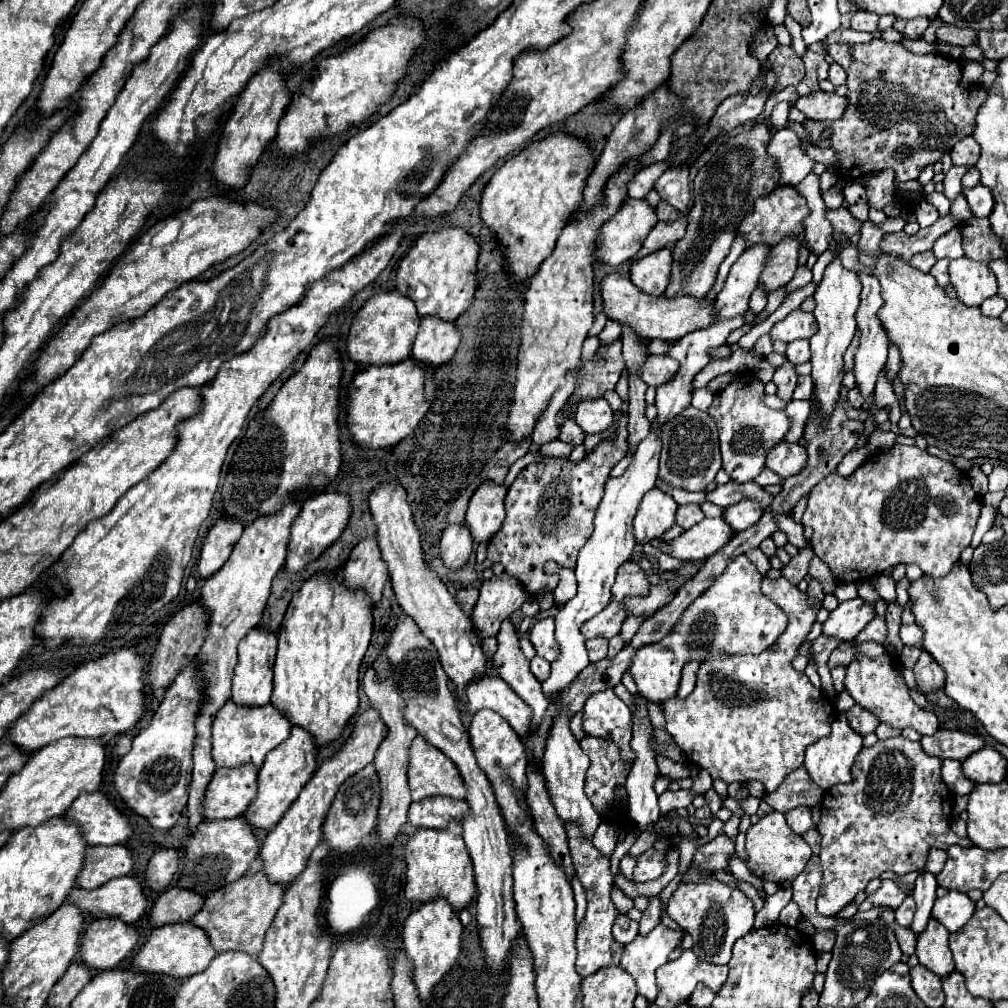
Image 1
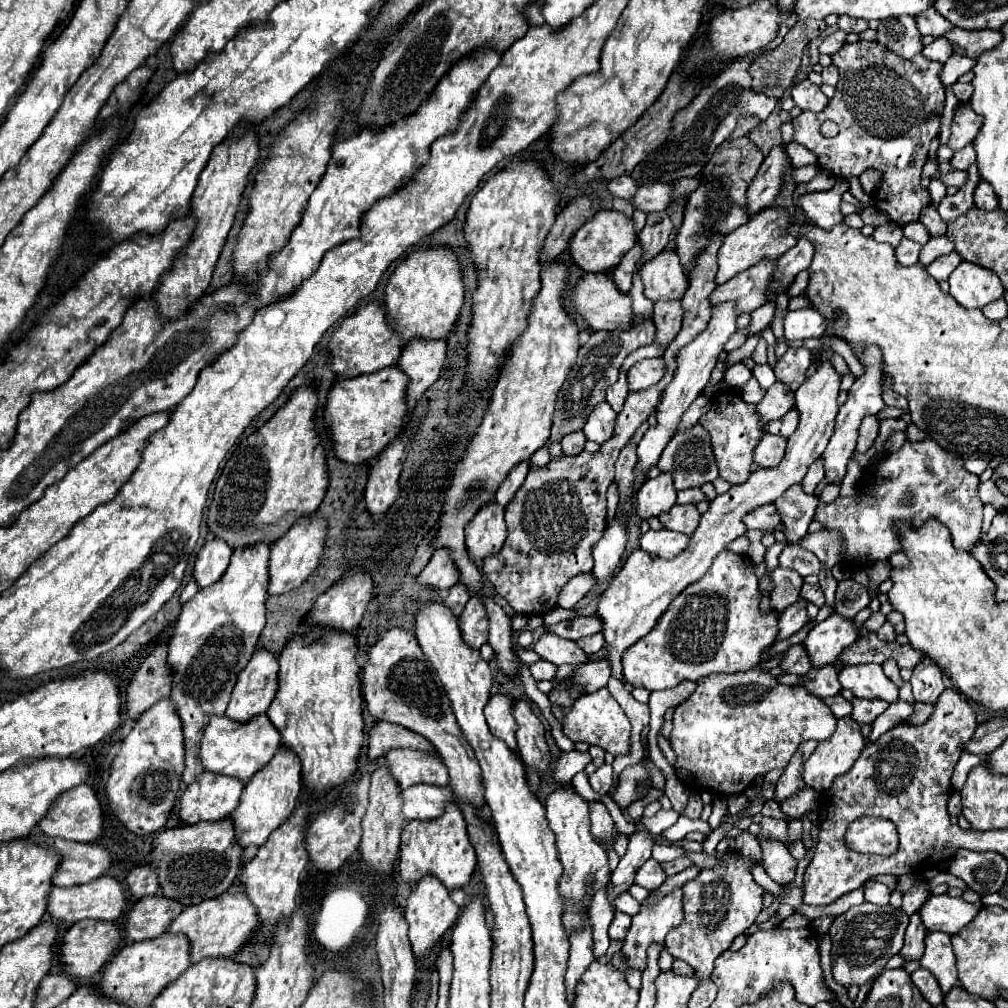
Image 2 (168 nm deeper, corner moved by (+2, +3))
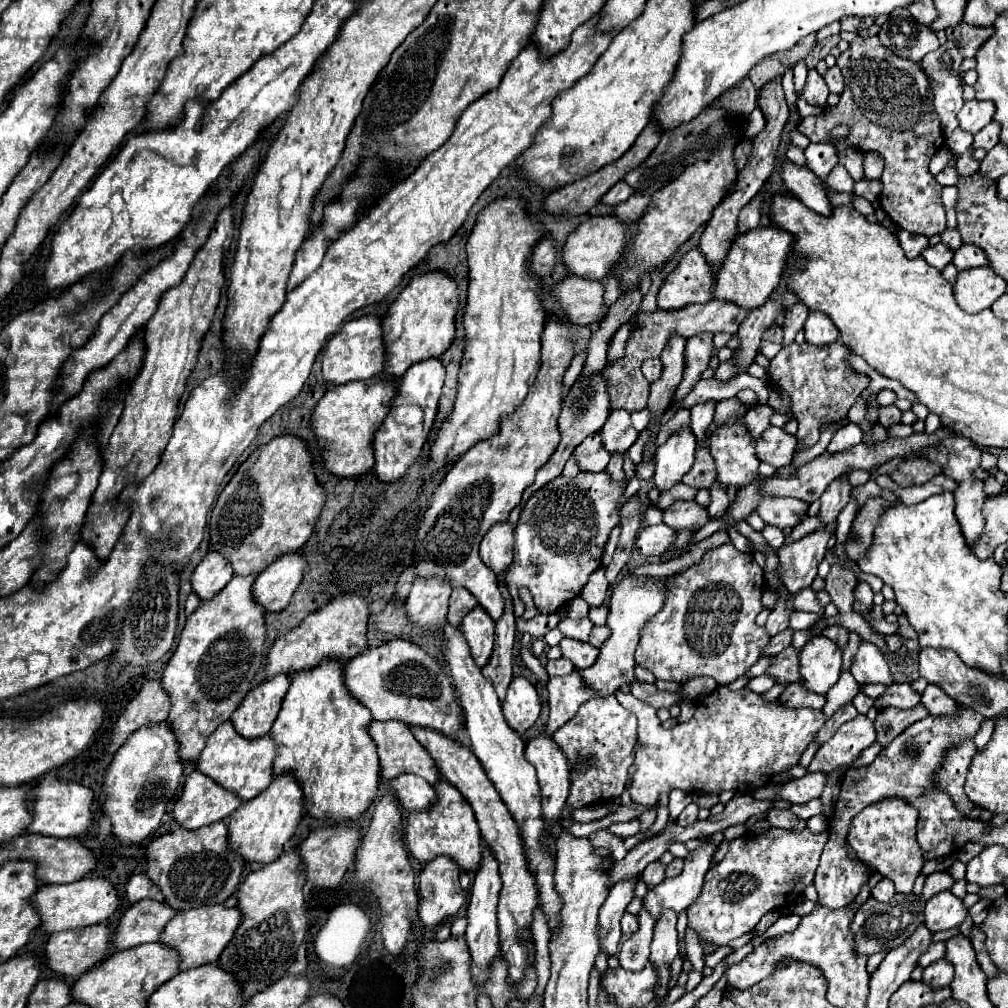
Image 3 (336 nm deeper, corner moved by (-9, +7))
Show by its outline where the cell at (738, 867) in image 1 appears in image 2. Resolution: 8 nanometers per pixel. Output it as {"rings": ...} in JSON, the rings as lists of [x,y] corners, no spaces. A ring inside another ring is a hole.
{"rings":[[[681,815],[674,825],[662,833],[662,836],[671,842],[676,842],[692,831],[709,834],[711,828],[708,822],[704,822],[701,819],[690,819]]]}

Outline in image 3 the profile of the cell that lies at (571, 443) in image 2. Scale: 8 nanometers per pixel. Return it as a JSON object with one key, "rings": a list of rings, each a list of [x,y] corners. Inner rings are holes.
{"rings":[[[597,434],[587,436],[583,444],[579,444],[573,452],[573,460],[583,472],[603,472],[609,464],[609,458],[611,454],[603,448],[603,442]]]}

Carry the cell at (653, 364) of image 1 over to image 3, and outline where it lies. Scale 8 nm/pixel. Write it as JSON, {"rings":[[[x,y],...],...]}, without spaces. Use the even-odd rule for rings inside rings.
{"rings":[[[655,358],[655,360],[645,360],[643,366],[641,366],[641,370],[643,370],[643,376],[645,376],[649,382],[653,382],[653,380],[659,380],[659,376],[661,376],[661,372],[663,372],[663,364],[661,364],[659,358]]]}

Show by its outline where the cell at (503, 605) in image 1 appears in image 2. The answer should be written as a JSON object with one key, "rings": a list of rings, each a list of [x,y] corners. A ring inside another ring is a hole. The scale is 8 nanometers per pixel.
{"rings":[[[474,594],[468,600],[464,612],[460,614],[460,628],[462,628],[464,640],[472,648],[480,648],[486,642],[486,638],[488,638],[488,614],[486,614],[482,596]]]}

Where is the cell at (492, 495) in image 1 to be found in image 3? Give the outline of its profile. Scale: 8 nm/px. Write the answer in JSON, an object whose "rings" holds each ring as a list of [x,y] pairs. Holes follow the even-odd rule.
{"rings":[[[501,522],[495,524],[485,538],[481,540],[481,548],[479,548],[481,560],[495,572],[503,572],[511,560],[513,560],[513,528],[509,526],[509,522]]]}

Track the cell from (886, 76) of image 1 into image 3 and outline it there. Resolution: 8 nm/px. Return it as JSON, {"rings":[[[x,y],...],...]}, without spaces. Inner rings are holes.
{"rings":[[[855,38],[849,48],[845,52],[841,52],[841,56],[837,58],[837,66],[841,68],[841,74],[845,78],[845,90],[841,94],[841,100],[835,108],[829,108],[829,114],[825,116],[809,116],[803,118],[799,122],[799,132],[803,132],[811,142],[831,142],[837,150],[843,148],[857,148],[863,152],[869,150],[877,150],[881,152],[883,160],[885,160],[885,170],[881,174],[881,182],[883,182],[883,192],[879,196],[881,207],[891,220],[913,234],[923,234],[927,238],[931,238],[933,234],[943,234],[943,230],[947,228],[947,218],[945,218],[945,208],[941,202],[941,190],[943,186],[935,182],[935,178],[929,172],[929,160],[931,156],[943,146],[945,138],[941,132],[941,122],[939,116],[933,108],[933,100],[931,100],[931,88],[929,88],[929,80],[921,70],[921,64],[911,62],[911,60],[903,60],[893,56],[893,52],[885,46],[881,46],[879,38]],[[837,124],[847,124],[851,128],[849,138],[845,140],[837,140],[833,142],[829,138],[829,132],[833,126]]]}

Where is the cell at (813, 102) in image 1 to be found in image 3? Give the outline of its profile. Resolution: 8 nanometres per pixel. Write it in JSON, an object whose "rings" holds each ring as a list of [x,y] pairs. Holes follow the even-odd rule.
{"rings":[[[815,68],[809,70],[807,82],[805,82],[805,88],[803,88],[801,96],[807,100],[807,104],[813,104],[813,106],[825,106],[827,104],[829,88],[827,88],[823,76]]]}

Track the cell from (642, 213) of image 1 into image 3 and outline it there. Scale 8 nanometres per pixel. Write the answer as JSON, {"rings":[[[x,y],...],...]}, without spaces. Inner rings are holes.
{"rings":[[[613,216],[589,218],[569,234],[563,246],[563,264],[569,274],[575,274],[579,278],[589,278],[589,280],[603,280],[605,276],[611,274],[617,260],[621,258],[625,242],[627,242],[625,226],[617,218]]]}

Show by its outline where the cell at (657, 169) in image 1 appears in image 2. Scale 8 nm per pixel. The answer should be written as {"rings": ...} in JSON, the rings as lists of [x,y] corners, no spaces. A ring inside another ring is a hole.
{"rings":[[[620,176],[608,184],[608,190],[612,192],[612,196],[632,200],[632,196],[638,192],[638,186],[636,186],[636,180],[632,180],[630,176]]]}

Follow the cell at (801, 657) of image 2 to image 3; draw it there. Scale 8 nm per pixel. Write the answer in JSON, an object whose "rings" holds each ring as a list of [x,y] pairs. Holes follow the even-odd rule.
{"rings":[[[785,648],[777,656],[773,656],[767,676],[771,676],[777,684],[791,684],[799,680],[799,652],[795,648]]]}

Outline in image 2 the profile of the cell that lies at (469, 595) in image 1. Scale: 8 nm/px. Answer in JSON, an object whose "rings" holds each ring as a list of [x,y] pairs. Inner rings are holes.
{"rings":[[[456,584],[454,588],[450,588],[450,592],[448,592],[444,604],[446,604],[456,616],[460,616],[468,600],[470,600],[470,592],[468,592],[468,588],[462,586],[462,584]]]}

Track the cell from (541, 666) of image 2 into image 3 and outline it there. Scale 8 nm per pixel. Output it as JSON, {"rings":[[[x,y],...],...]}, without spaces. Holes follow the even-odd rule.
{"rings":[[[559,658],[559,660],[549,660],[547,664],[547,674],[549,676],[567,676],[575,670],[575,666],[567,660],[567,658]]]}

